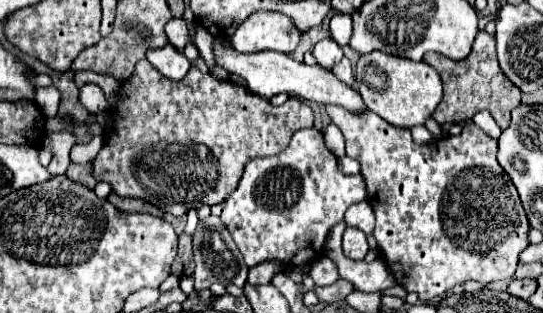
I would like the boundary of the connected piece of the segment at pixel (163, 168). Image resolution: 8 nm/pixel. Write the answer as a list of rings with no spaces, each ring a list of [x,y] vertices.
[[[146,59],[138,61],[134,73],[122,83],[118,103],[108,109],[110,131],[94,159],[92,175],[96,181],[106,181],[120,197],[138,197],[150,201],[162,211],[182,217],[190,209],[204,205],[212,207],[226,201],[236,189],[244,165],[256,157],[270,157],[284,151],[298,129],[314,127],[314,111],[298,101],[288,99],[280,107],[250,93],[232,81],[220,81],[210,73],[202,73],[196,65],[180,81],[166,81]]]

